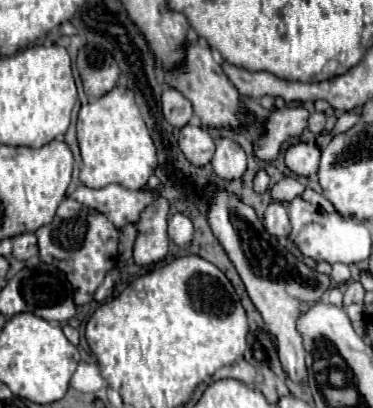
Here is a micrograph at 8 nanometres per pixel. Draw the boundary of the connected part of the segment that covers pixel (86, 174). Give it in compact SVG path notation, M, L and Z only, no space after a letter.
M112 88L108 94L102 98L90 100L86 106L80 108L78 114L78 144L82 152L82 170L80 170L80 182L88 188L104 188L108 184L120 184L128 190L140 190L146 186L148 178L154 174L158 166L158 156L156 156L156 146L150 138L150 132L140 116L140 110L134 100L134 92L128 88Z

